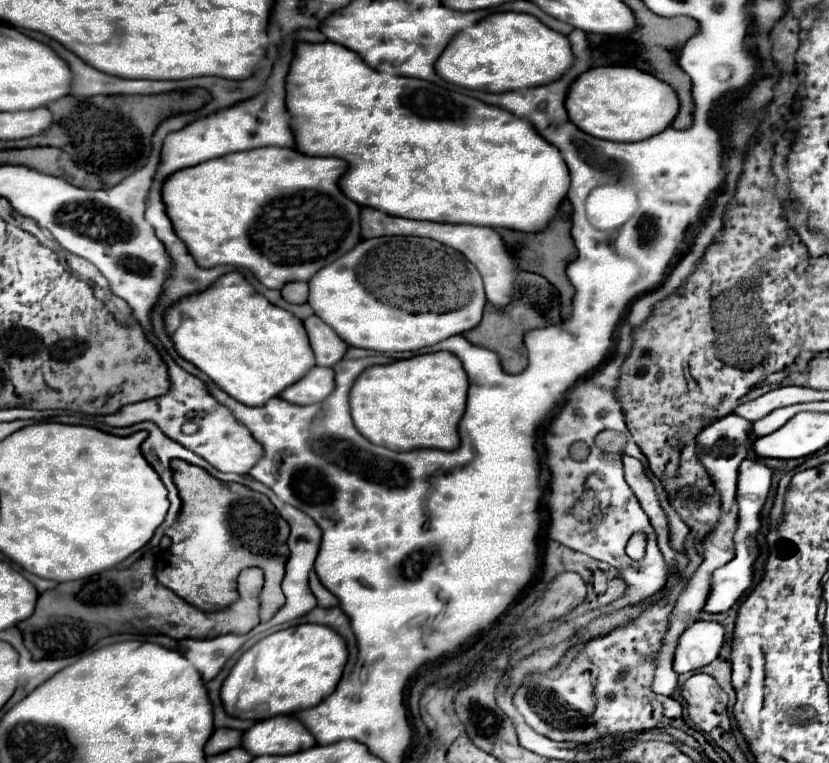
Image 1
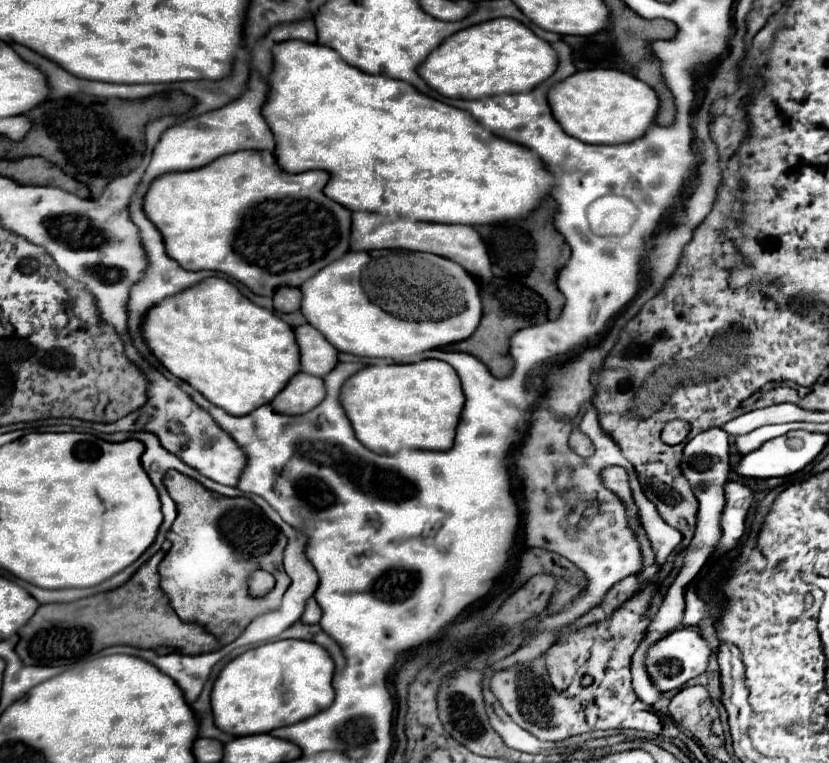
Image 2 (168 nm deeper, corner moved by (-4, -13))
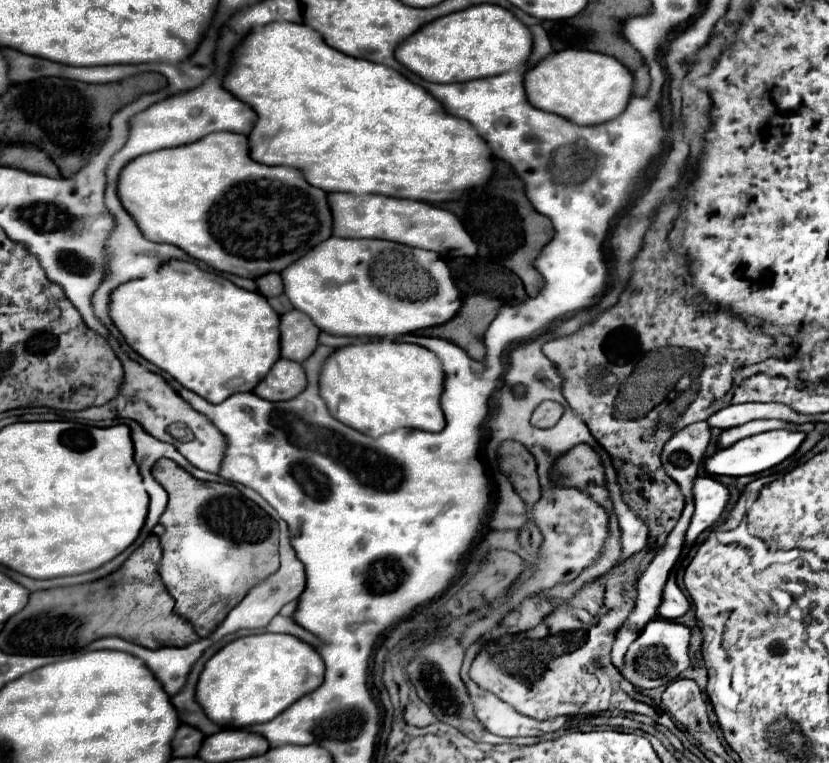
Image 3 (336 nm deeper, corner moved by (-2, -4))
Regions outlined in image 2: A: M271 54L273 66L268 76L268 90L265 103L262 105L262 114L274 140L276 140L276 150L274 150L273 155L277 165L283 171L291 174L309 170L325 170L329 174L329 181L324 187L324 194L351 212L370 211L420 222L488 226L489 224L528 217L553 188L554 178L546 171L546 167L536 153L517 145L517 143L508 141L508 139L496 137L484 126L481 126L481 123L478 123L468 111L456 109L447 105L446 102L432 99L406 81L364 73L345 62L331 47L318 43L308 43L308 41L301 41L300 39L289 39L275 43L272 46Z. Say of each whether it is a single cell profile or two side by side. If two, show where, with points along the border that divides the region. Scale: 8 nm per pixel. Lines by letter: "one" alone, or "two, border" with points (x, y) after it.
A: one

